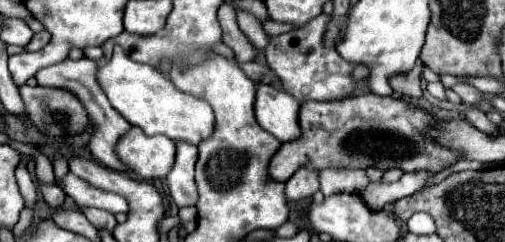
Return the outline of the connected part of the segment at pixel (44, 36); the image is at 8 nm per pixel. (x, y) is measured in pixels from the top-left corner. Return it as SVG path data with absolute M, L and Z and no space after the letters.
M43 30L43 32L39 32L39 34L35 34L35 36L31 38L31 42L29 42L29 46L27 46L25 50L27 50L27 52L41 50L47 42L49 42L49 32L47 32L47 30Z

